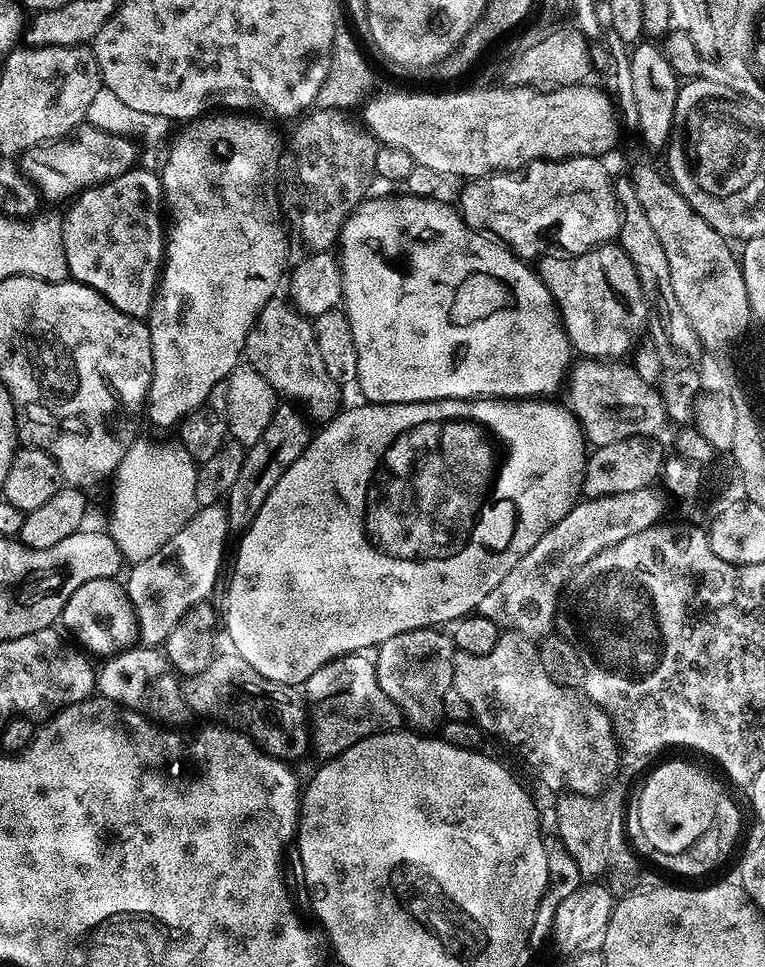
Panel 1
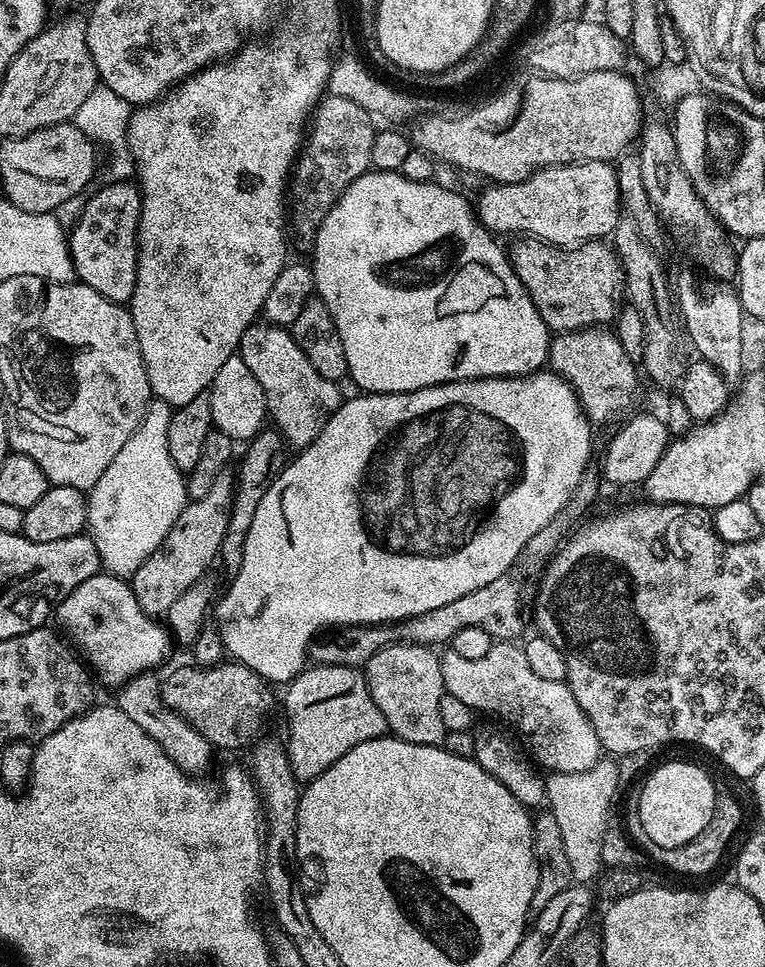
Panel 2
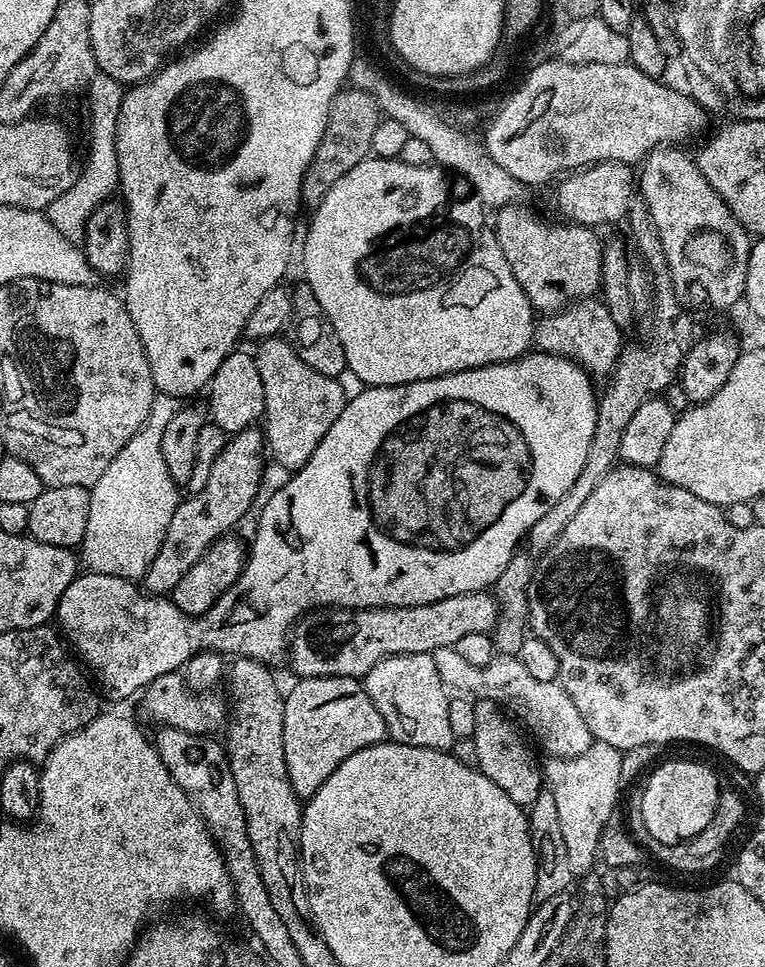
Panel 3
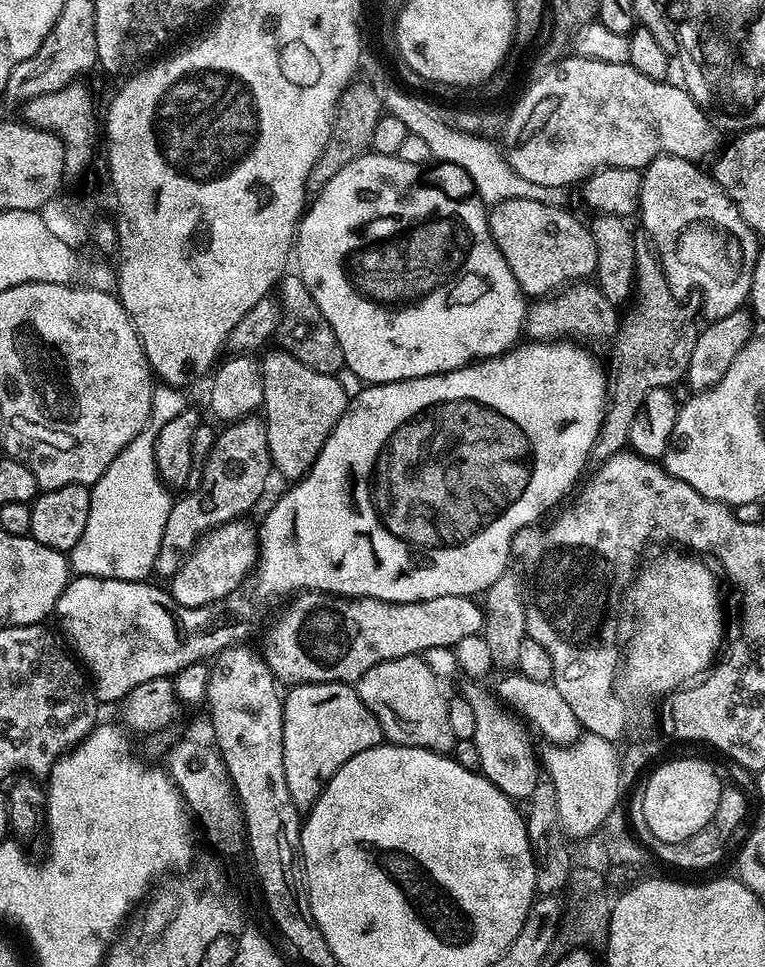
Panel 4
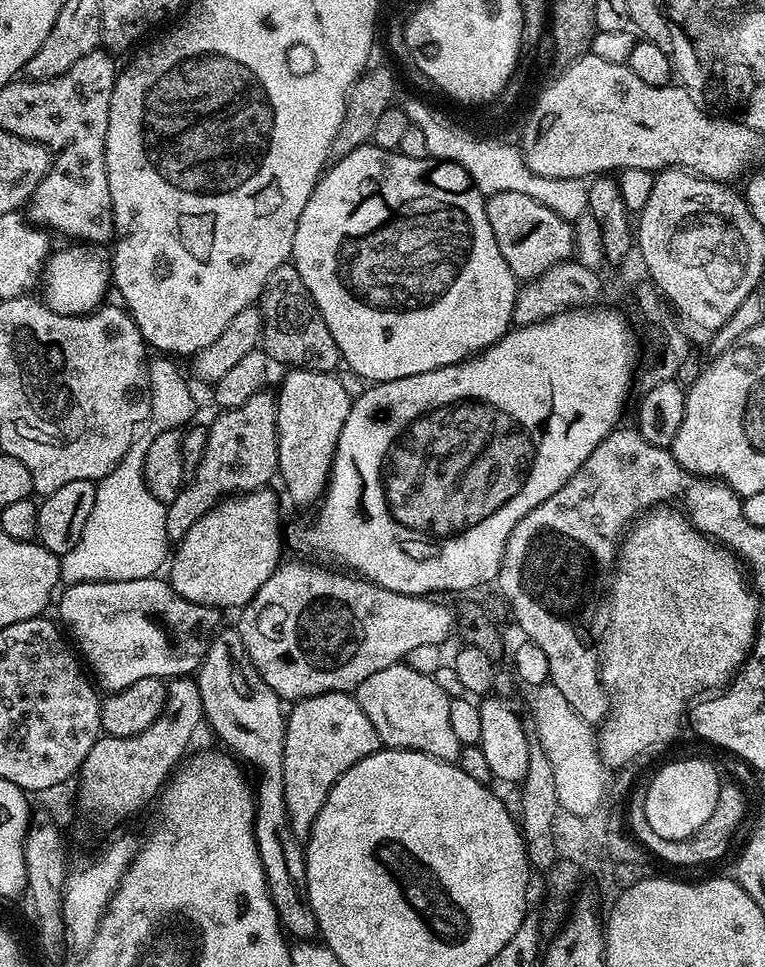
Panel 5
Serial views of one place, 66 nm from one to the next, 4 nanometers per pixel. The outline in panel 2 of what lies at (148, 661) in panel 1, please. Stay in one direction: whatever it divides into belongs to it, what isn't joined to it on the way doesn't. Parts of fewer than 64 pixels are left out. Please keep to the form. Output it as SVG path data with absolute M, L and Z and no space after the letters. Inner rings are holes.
M147 672L127 681L119 689L120 696L116 700L116 706L122 709L128 718L133 719L142 730L145 730L150 738L158 742L167 756L187 775L201 775L200 772L204 771L212 760L214 746L204 735L198 733L198 730L194 730L176 711L172 711L166 706L160 694L161 681L158 676L157 678L155 676L155 673Z

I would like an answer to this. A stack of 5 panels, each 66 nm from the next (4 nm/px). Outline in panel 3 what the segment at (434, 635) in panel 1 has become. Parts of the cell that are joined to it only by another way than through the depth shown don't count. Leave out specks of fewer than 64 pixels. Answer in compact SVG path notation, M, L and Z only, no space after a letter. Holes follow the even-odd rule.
M430 652L398 654L382 658L362 678L370 702L378 706L382 722L386 722L388 736L397 744L429 748L435 752L448 752L455 742L454 730L450 730L448 716L449 689L445 688L434 666Z

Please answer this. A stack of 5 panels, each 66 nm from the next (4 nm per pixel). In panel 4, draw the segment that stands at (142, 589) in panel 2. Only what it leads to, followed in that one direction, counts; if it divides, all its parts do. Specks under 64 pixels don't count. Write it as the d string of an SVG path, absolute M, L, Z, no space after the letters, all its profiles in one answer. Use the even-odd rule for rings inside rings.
M259 415L244 416L241 420L231 421L221 427L206 458L202 482L198 482L196 488L185 491L181 495L185 496L173 503L170 518L166 518L166 530L162 530L162 546L158 550L155 575L172 577L204 533L217 528L219 524L228 524L248 514L244 512L250 511L259 502L268 484L268 475L273 475L273 472L266 426Z

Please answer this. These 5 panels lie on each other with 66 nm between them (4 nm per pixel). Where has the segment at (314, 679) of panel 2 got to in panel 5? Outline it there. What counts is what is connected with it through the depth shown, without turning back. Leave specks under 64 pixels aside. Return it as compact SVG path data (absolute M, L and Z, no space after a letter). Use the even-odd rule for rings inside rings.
M327 692L295 701L284 726L284 793L288 821L294 834L306 838L312 833L318 814L338 778L362 758L381 751L380 735L366 718L355 695Z

